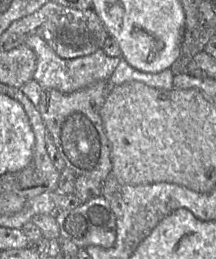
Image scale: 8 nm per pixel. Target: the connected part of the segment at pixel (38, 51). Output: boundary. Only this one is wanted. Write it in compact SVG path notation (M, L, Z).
M38 35L29 36L25 45L36 55L36 68L32 79L37 81L43 89L56 89L63 93L72 93L99 81L107 81L117 68L122 57L109 57L103 49L95 53L75 59L63 59Z

